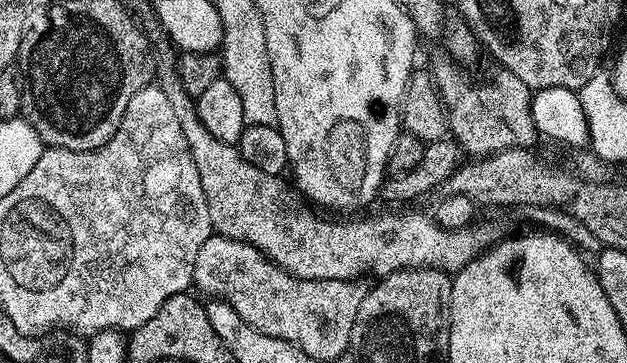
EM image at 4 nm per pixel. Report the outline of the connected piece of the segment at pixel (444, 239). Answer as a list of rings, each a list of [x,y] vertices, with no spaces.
[[[168,53],[158,57],[158,84],[166,91],[166,99],[174,106],[174,115],[178,115],[178,123],[182,123],[182,135],[186,135],[186,143],[190,147],[190,155],[194,159],[194,167],[198,167],[198,179],[202,179],[202,191],[206,191],[206,203],[210,207],[210,223],[213,230],[221,237],[238,239],[258,247],[273,261],[278,263],[290,275],[302,279],[338,279],[339,281],[356,281],[364,279],[368,272],[376,273],[377,278],[389,277],[399,269],[443,269],[449,275],[460,272],[479,253],[485,253],[497,241],[503,241],[506,230],[496,221],[477,220],[464,229],[444,229],[436,221],[435,216],[424,213],[384,213],[381,217],[364,217],[361,221],[331,221],[328,217],[319,217],[315,208],[300,203],[301,198],[291,184],[284,182],[283,176],[266,175],[266,171],[258,171],[258,167],[250,167],[246,159],[242,159],[239,148],[235,144],[219,141],[203,125],[197,113],[197,102],[185,91],[182,79],[177,73],[174,57]]]

